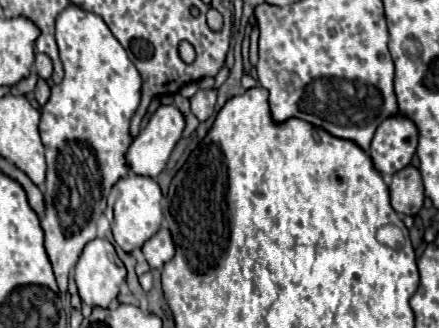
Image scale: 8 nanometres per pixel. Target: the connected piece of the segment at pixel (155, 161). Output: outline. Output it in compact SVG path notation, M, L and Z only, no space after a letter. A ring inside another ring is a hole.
M159 106L149 124L139 132L137 138L133 138L129 152L125 152L129 168L135 174L157 178L157 174L165 168L171 150L181 138L183 128L185 120L177 106Z

